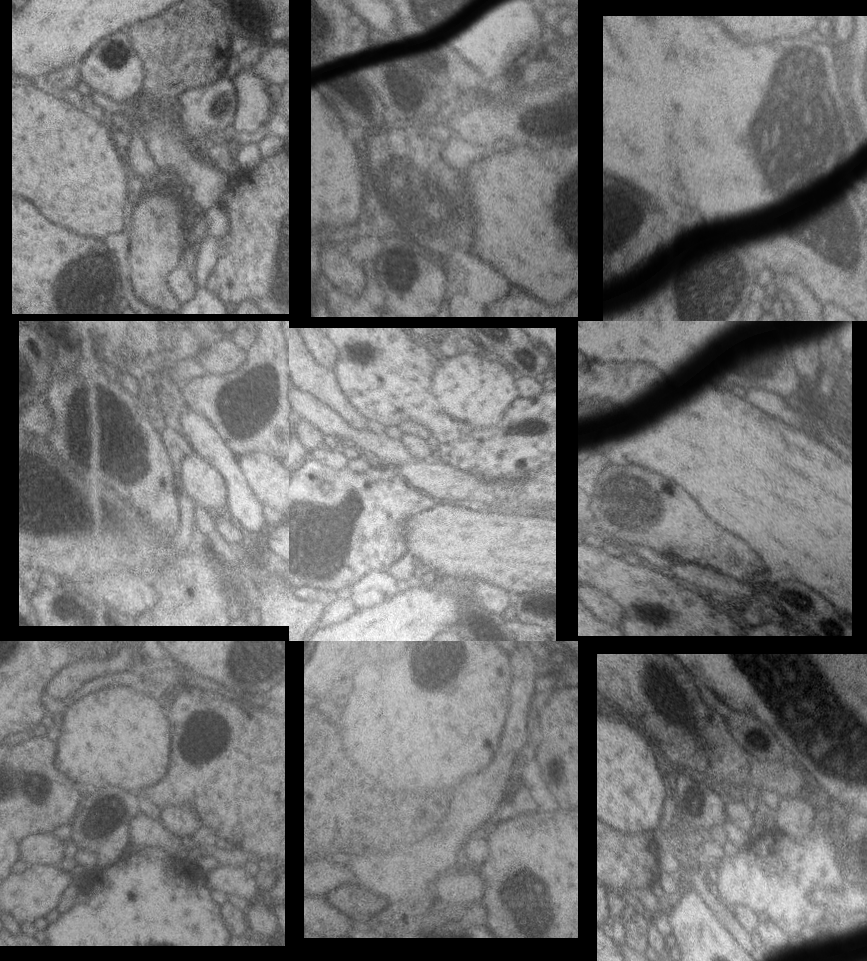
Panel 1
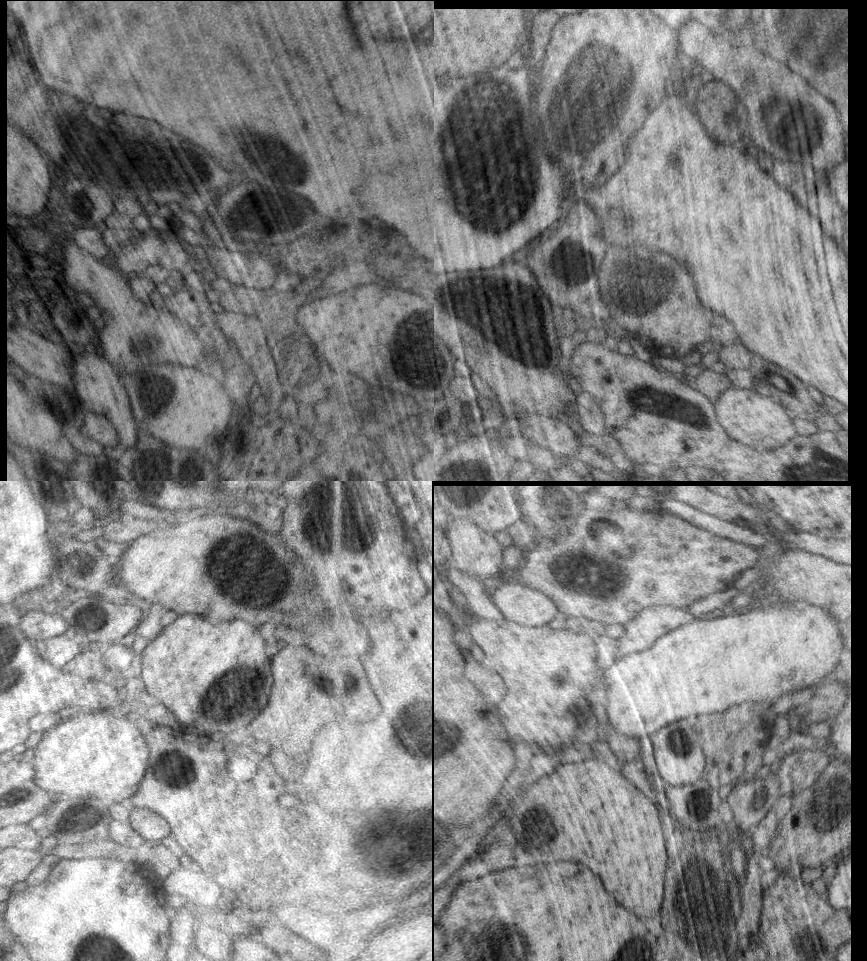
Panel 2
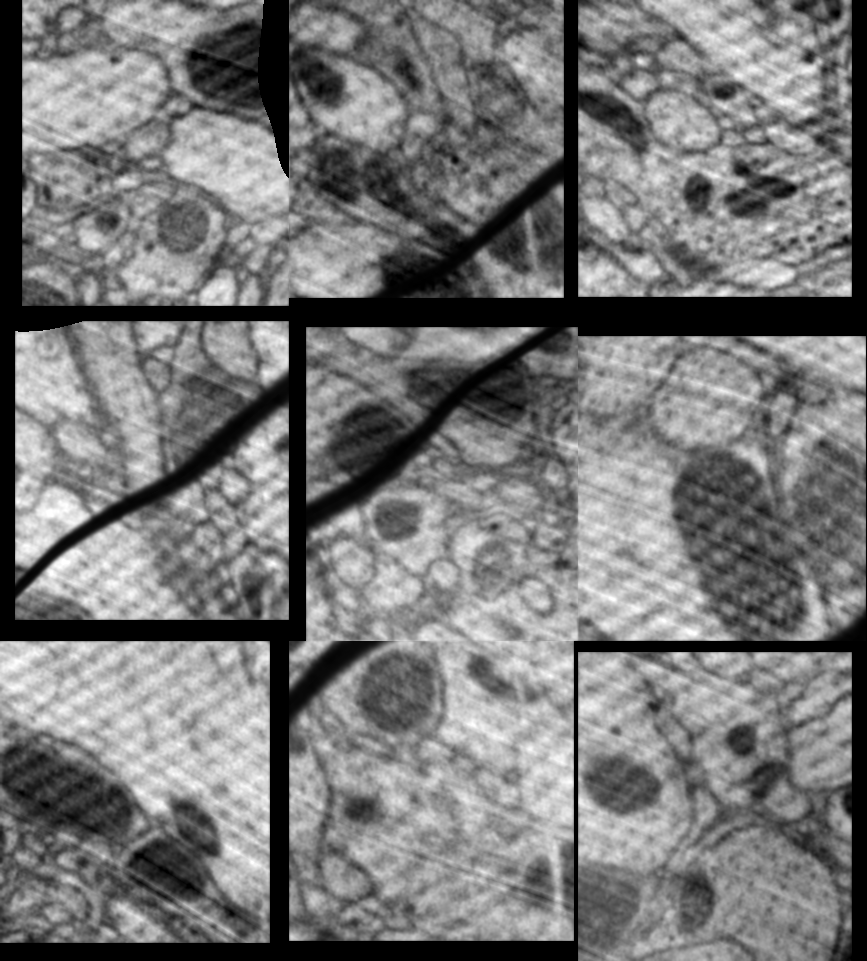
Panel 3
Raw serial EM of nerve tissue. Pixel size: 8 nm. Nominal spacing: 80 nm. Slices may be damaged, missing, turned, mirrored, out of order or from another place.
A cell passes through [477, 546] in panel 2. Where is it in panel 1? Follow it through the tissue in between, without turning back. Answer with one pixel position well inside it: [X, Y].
[273, 482]

